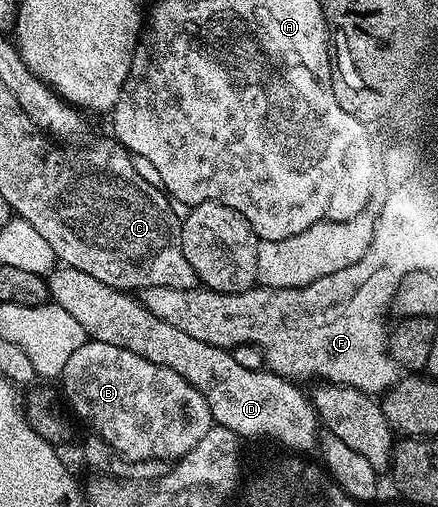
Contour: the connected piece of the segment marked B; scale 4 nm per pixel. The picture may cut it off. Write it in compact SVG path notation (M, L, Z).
M88 339L63 366L59 384L74 414L86 420L93 427L92 431L125 459L176 462L199 446L199 442L203 442L203 434L207 434L207 430L214 425L213 415L203 394L199 394L199 390L195 390L187 378L179 378L175 370L167 370L167 366L155 366L155 362L147 362L147 358L139 358L139 354L123 350L123 346L111 346L107 342Z

